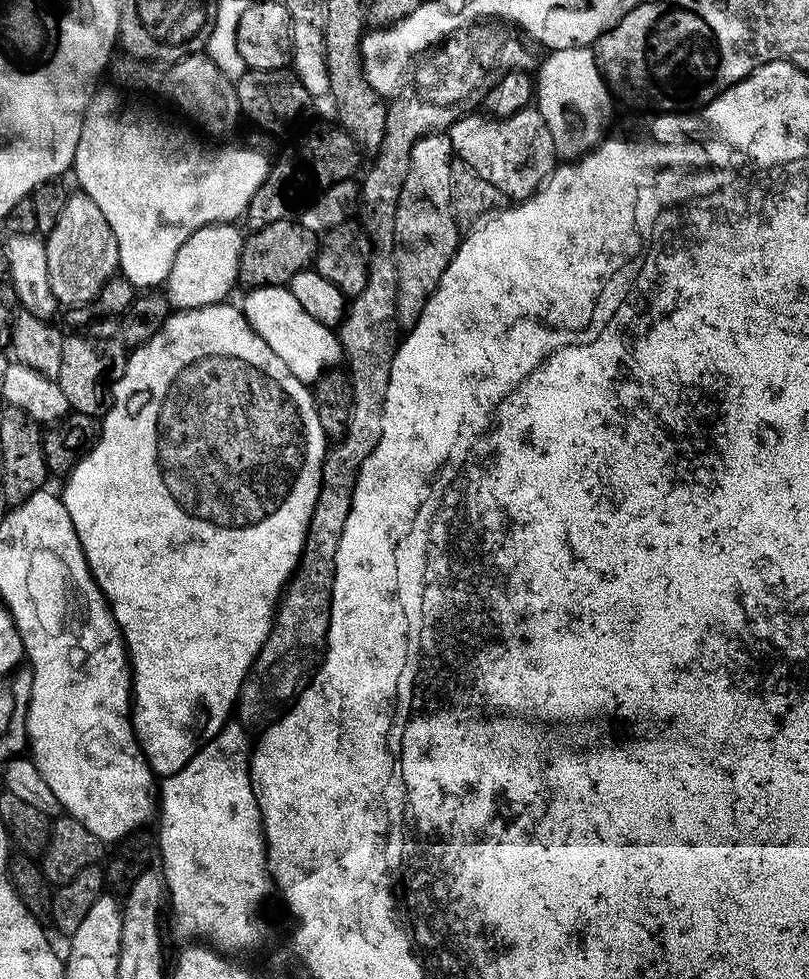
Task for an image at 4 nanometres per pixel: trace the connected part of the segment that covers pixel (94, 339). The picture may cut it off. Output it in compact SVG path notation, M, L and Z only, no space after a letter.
M100 318L96 321L98 321L97 324L90 325L85 332L80 332L77 336L65 335L61 372L58 377L71 411L93 418L99 417L106 408L106 396L104 400L104 392L100 389L104 379L107 376L119 378L123 374L130 351L128 344L124 341L119 323L115 319Z

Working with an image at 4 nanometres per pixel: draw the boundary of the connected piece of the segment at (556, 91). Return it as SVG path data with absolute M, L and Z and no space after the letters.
M591 47L551 51L545 56L534 78L534 106L549 127L557 155L568 160L577 159L596 144L596 108L612 104L612 90L600 73Z

